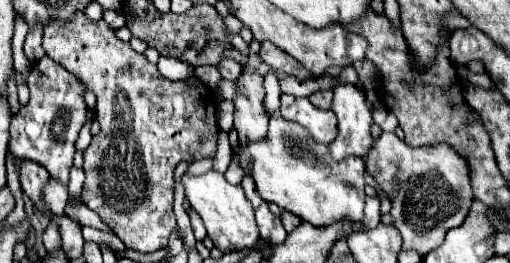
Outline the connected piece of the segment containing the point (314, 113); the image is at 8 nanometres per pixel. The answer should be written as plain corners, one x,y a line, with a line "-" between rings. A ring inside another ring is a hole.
281,94
281,114
303,124
317,142
329,144
337,136
337,116
331,110
315,108
307,98

